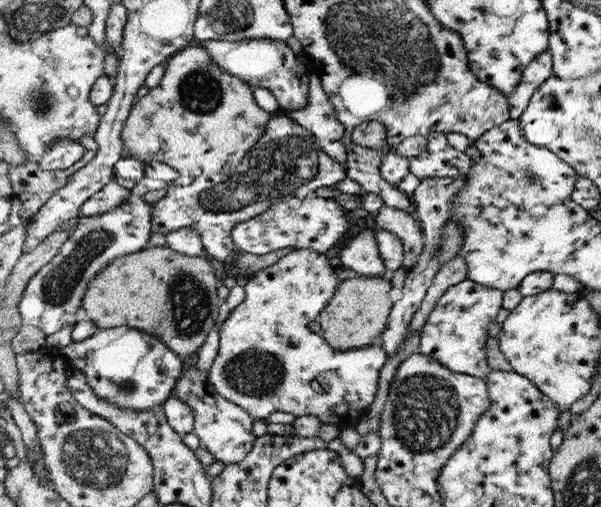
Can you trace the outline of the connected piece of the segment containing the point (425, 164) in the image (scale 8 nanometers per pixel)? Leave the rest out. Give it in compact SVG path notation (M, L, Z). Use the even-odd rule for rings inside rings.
M442 132L427 136L428 150L409 158L409 171L419 179L430 177L466 177L472 168L472 159L452 148Z

